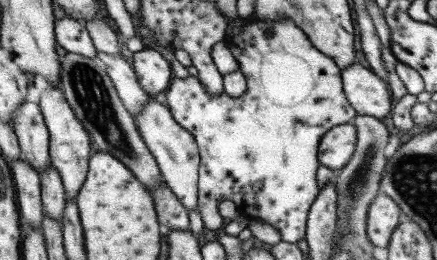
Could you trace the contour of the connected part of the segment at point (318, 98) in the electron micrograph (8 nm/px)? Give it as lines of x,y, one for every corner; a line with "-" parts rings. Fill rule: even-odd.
251,18
245,22
242,32
239,32
236,36
226,36
223,38
224,44
231,50
234,58
238,61
238,68
242,71
242,74
247,80
247,89
244,91
241,97
234,98
229,94
220,93
219,95
208,94
206,87
202,84
201,80
197,76
189,75
187,78
175,77
170,81
166,94
166,104
170,109
174,120
178,121
190,134
194,136
194,139
199,146
199,179
198,179
198,198
199,198
199,213
203,222
203,228
208,230
220,230
225,223
224,219
218,213
218,202
220,200
232,200
238,208
240,214
246,214
253,219
259,219
262,222
271,224
274,228
278,229
281,234
281,240
297,244
299,240
305,238
305,228
307,225
307,216
314,202
316,195
319,193
319,184
317,181
317,168
321,163
318,158
319,144
322,137
326,135
332,128
336,128
338,125
352,122
356,111
354,107
348,102
347,96
343,89
343,82
341,77
341,68
332,60
329,56
322,54
314,45
308,40
308,37
302,32
301,28
297,26
288,26
288,19
279,20
276,22
276,26
270,30
264,30
268,28
264,20
258,20
258,22
252,22
-
270,38
276,40
276,44
280,44
280,50
284,52
282,56
282,62
284,68
282,70
290,70
290,72
272,72
270,70

